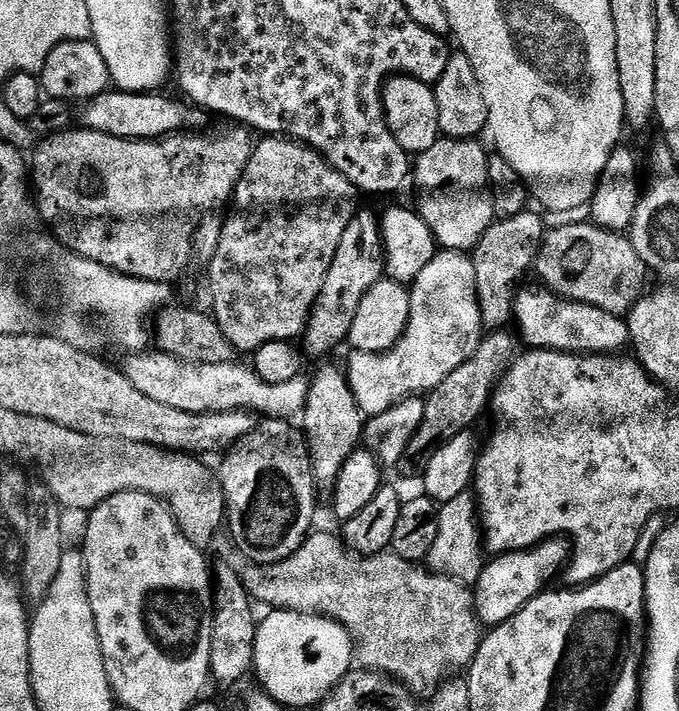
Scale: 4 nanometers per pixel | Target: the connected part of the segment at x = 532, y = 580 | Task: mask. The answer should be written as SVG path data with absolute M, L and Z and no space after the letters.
M553 538L536 544L521 552L506 552L489 559L475 577L474 585L474 613L481 625L495 626L506 622L526 602L540 595L549 587L552 575L559 573L566 564L566 544L563 539Z

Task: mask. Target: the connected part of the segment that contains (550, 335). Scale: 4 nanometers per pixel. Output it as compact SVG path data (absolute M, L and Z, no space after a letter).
M521 287L512 302L511 319L514 321L514 324L516 322L517 329L515 328L515 331L523 343L524 340L528 343L527 347L529 349L574 352L577 354L616 354L621 351L620 347L623 344L627 345L629 343L628 326L621 317L598 310L594 306L579 304L573 300L561 300L560 297L553 296L547 290L539 291L535 292L532 288Z

